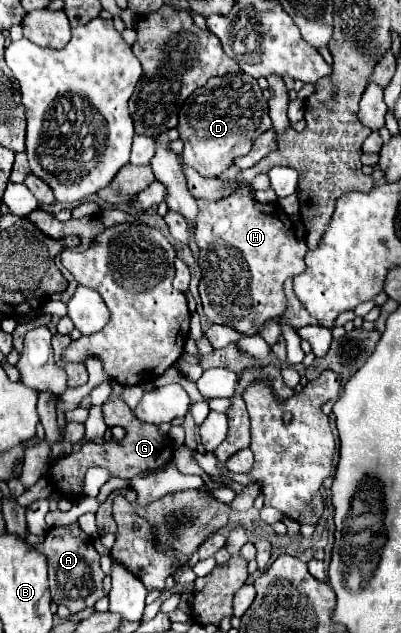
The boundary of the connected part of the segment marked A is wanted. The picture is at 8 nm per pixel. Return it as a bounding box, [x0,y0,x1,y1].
[38,522,104,614]

